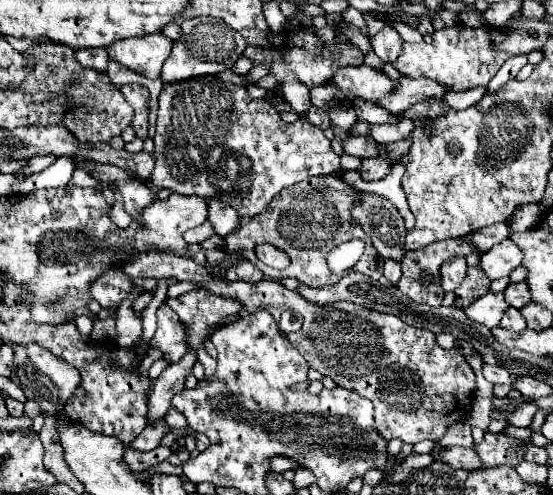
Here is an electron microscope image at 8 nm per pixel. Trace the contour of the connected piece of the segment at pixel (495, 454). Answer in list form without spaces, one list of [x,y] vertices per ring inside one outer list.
[[[485,433],[483,441],[473,445],[483,467],[517,467],[523,461],[523,443],[503,433]]]

